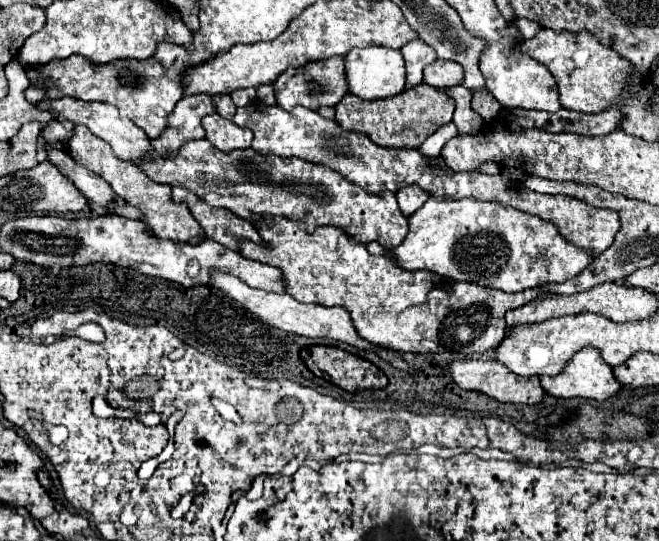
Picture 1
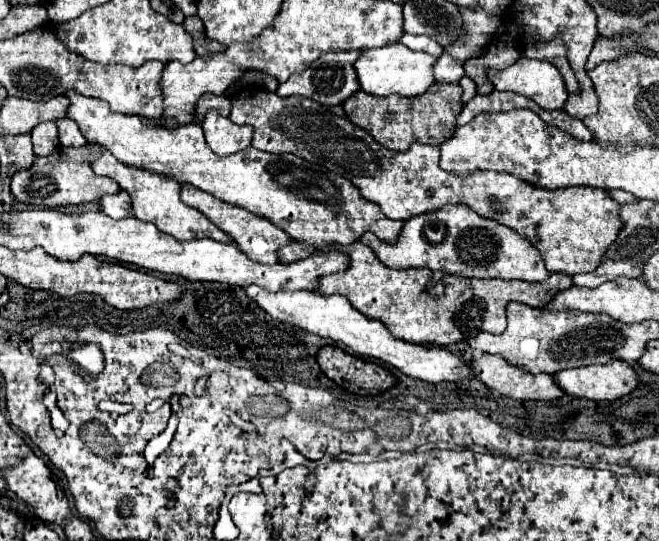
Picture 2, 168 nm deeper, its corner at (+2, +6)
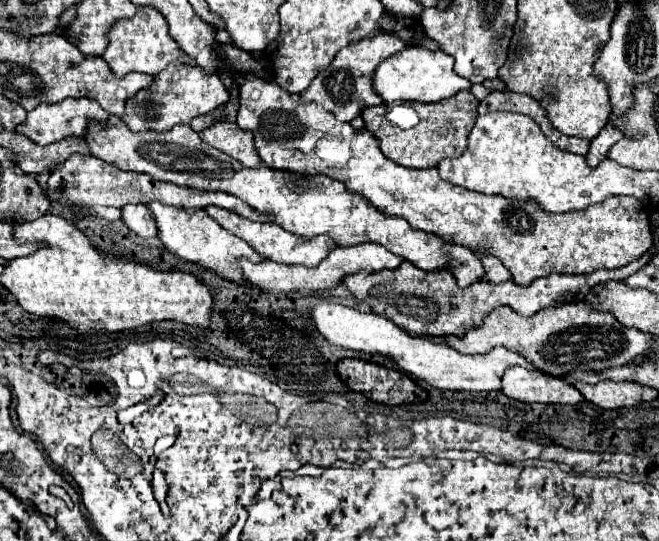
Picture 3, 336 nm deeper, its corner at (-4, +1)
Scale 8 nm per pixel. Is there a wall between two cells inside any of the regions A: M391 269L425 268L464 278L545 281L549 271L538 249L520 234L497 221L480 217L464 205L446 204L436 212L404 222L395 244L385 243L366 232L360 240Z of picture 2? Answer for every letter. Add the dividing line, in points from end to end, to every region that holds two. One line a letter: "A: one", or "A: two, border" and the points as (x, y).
A: one

